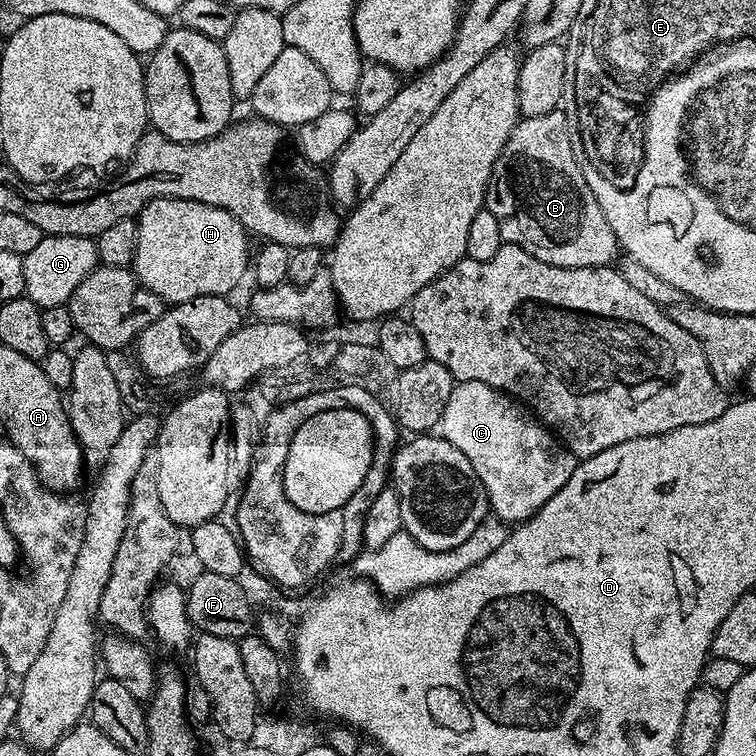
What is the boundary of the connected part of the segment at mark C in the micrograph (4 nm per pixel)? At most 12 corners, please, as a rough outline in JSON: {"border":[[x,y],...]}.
{"border":[[461,380],[438,432],[529,520],[578,463],[521,401]]}

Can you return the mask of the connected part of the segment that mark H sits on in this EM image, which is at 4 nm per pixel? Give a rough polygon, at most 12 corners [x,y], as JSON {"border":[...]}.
{"border":[[163,196],[130,265],[165,305],[228,296],[249,233],[218,206]]}

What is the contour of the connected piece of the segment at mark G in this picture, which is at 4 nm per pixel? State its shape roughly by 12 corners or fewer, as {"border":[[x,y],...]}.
{"border":[[45,236],[30,253],[26,295],[67,304],[98,267],[91,236]]}

